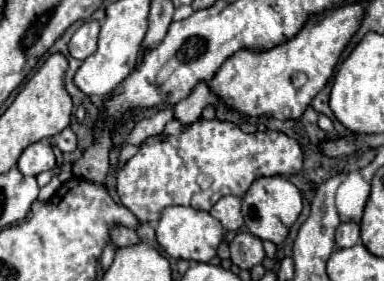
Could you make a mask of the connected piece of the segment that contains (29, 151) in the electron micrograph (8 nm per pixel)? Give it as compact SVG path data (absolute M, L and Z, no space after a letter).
M47 140L31 144L21 154L17 166L25 176L37 176L45 170L51 170L55 166L55 154L51 150L51 144Z

